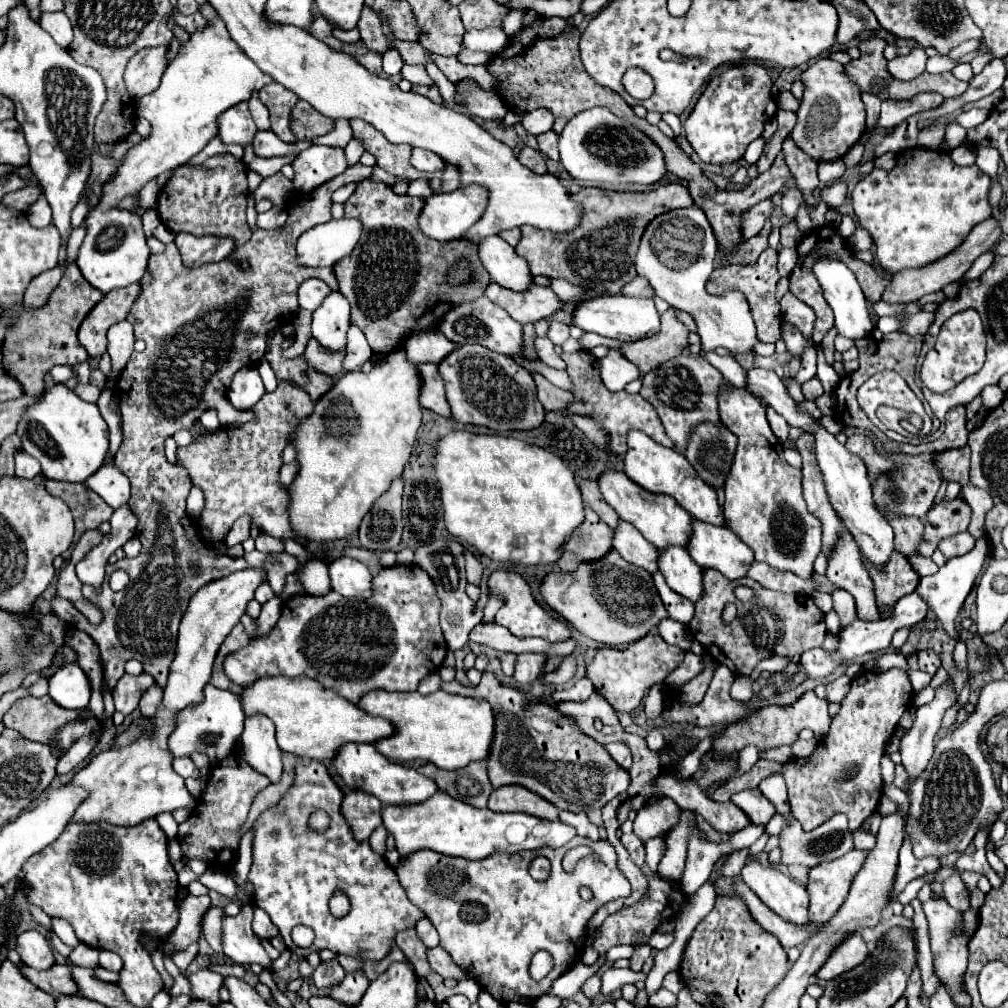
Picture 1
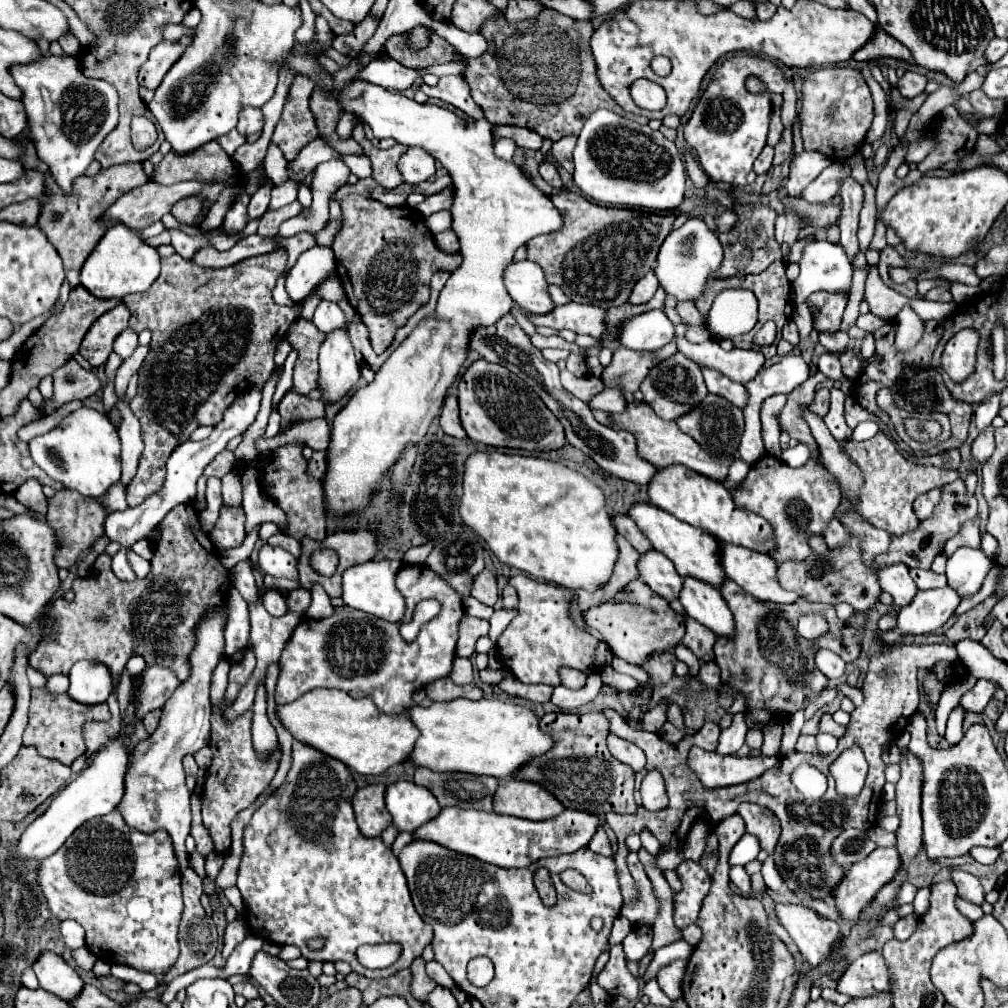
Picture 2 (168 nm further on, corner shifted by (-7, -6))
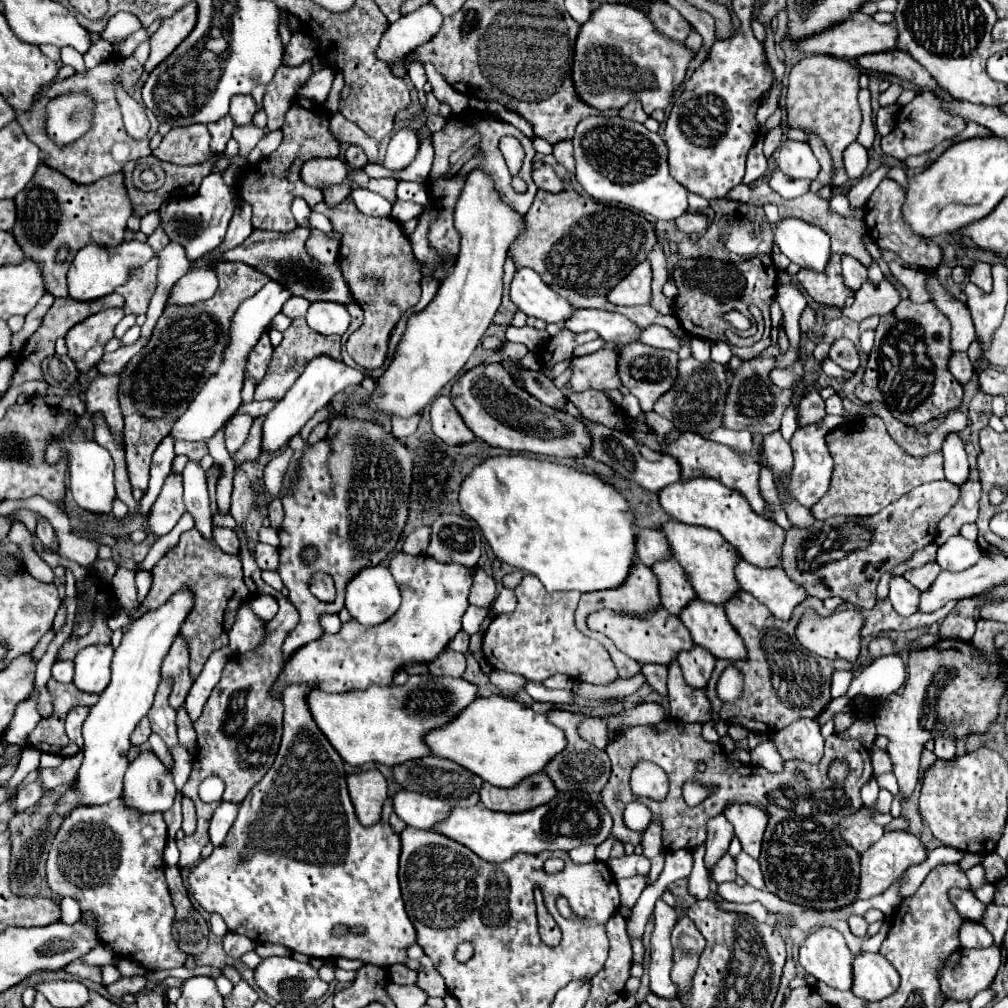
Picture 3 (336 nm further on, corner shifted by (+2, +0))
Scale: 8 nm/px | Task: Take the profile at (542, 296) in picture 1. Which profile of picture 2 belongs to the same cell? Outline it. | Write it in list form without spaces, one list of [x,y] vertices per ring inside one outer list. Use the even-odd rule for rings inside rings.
[[[568,302],[554,306],[548,314],[526,314],[534,326],[548,326],[554,330],[574,330],[576,334],[590,334],[600,338],[604,334],[604,316],[606,310],[590,304]]]

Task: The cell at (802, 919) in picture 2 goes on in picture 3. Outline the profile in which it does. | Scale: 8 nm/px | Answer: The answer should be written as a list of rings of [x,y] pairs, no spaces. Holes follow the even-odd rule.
[[[823,928],[807,936],[799,948],[799,964],[831,988],[851,990],[853,986],[853,954],[835,928]]]

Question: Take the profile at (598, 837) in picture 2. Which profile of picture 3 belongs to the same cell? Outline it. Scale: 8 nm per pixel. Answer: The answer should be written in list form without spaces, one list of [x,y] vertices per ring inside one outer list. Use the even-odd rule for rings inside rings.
[[[581,846],[569,852],[569,858],[575,864],[587,864],[587,862],[595,862],[595,846]]]

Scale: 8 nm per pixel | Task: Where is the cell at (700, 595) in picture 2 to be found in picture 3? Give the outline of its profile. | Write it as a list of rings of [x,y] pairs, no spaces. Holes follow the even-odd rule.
[[[695,600],[695,604],[689,604],[679,618],[691,632],[693,642],[707,650],[715,660],[735,662],[747,658],[747,648],[741,636],[729,624],[725,608]]]

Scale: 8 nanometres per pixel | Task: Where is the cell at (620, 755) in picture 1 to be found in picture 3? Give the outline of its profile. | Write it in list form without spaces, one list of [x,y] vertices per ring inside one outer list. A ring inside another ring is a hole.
[[[587,718],[581,720],[577,726],[577,732],[583,740],[593,744],[595,748],[605,748],[607,746],[607,736],[605,736],[605,720],[599,718]]]

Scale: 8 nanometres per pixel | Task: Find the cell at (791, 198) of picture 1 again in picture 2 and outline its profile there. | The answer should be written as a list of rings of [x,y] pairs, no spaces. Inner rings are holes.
[[[802,152],[792,158],[790,162],[790,174],[784,180],[786,192],[790,198],[800,198],[802,190],[830,164],[830,160],[824,154],[818,152]]]

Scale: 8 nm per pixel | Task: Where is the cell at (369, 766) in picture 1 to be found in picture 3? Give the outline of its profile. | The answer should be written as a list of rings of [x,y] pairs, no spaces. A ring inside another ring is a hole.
[[[405,790],[393,796],[393,810],[407,826],[419,830],[433,830],[451,814],[451,808],[443,800]]]

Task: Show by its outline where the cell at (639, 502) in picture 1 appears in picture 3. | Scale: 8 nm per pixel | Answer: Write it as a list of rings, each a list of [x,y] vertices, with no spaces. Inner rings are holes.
[[[677,520],[667,522],[661,532],[669,540],[673,558],[685,568],[697,596],[703,602],[725,606],[731,598],[737,596],[737,592],[741,592],[741,584],[735,578],[735,566],[741,560],[741,554],[733,546],[729,546],[725,542],[725,538],[719,536],[719,532],[709,530],[709,528],[687,526],[687,524],[681,524]]]

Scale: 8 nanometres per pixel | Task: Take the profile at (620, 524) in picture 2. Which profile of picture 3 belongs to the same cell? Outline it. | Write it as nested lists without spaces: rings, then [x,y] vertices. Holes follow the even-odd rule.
[[[639,530],[639,538],[637,538],[637,554],[639,560],[645,566],[653,566],[661,560],[669,560],[671,558],[671,550],[669,550],[669,542],[667,538],[657,532],[657,530]]]

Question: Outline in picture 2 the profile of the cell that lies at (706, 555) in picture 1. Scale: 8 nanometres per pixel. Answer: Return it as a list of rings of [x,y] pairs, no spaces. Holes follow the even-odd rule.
[[[720,542],[720,566],[730,580],[758,600],[770,600],[778,604],[790,604],[798,600],[798,594],[778,586],[778,564],[774,564],[768,554]]]

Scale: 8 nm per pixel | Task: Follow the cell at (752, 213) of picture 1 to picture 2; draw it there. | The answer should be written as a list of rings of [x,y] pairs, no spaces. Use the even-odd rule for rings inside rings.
[[[728,210],[728,212],[720,214],[716,220],[718,220],[718,232],[730,232],[736,226],[736,222],[738,222],[738,214]]]

